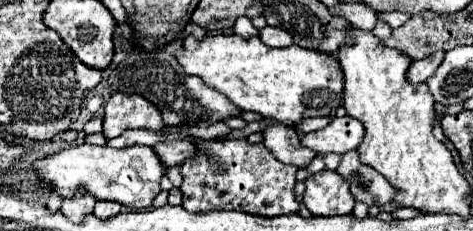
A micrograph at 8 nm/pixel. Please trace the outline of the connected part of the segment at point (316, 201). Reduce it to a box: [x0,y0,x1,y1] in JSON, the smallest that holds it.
[302,169,354,215]

